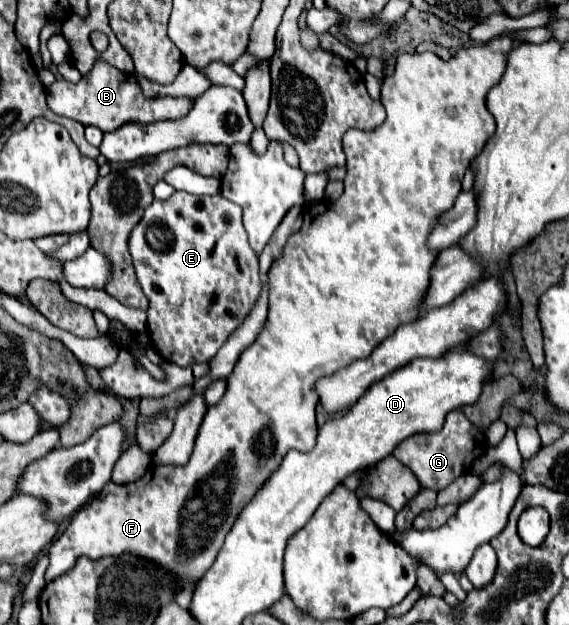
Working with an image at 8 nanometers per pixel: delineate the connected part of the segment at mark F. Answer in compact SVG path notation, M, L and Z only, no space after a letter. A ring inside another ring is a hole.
M496 36L492 38L488 44L484 46L472 46L472 48L462 48L458 50L450 60L442 60L440 56L436 56L434 52L402 52L396 58L396 70L392 76L388 76L388 84L382 84L382 104L388 112L388 120L384 120L384 124L380 124L378 128L364 132L364 130L350 130L344 136L344 154L346 154L346 168L348 174L344 178L344 194L340 200L336 200L334 204L325 204L320 202L316 206L308 206L304 208L304 224L302 228L292 234L284 246L284 254L272 264L268 276L270 276L270 302L268 302L268 322L264 324L262 332L258 334L258 340L246 348L246 352L242 352L242 356L238 358L236 368L232 370L230 378L228 378L228 388L222 396L222 400L214 406L208 408L198 436L196 436L196 444L194 450L188 458L188 462L184 466L168 466L168 464L152 464L148 466L148 470L144 472L142 478L130 482L130 484L108 484L102 490L102 498L90 500L86 506L82 506L80 512L74 514L72 524L68 522L68 526L64 528L62 536L58 536L58 540L52 542L48 558L50 558L50 566L46 570L46 582L54 580L60 576L60 572L66 572L74 566L78 556L86 556L92 560L98 558L106 558L106 556L120 556L122 552L134 554L142 560L154 562L156 566L160 566L162 570L170 572L172 576L178 576L176 580L176 602L182 608L188 608L190 600L192 600L192 592L196 588L196 582L204 576L204 572L212 566L216 554L218 554L218 540L226 534L226 528L232 528L234 520L238 518L238 514L242 512L242 508L256 496L256 492L264 486L264 482L278 470L278 466L282 464L282 458L286 456L286 452L290 448L312 448L314 440L316 440L316 414L314 408L318 404L318 396L314 396L312 386L314 380L328 376L330 372L344 368L346 364L352 364L354 360L368 356L386 336L390 336L390 332L394 332L394 328L398 328L404 322L416 320L418 312L416 306L420 304L422 296L426 294L428 288L428 270L430 264L434 264L434 256L436 252L426 248L426 236L430 232L430 228L434 226L436 218L446 212L456 196L460 194L460 182L464 172L470 166L470 160L482 150L482 146L486 144L486 140L494 134L496 128L496 120L494 116L488 112L486 108L486 92L488 88L492 88L494 84L498 84L498 80L502 78L504 72L504 64L506 64L506 52L512 48L514 44L506 38L506 36Z

